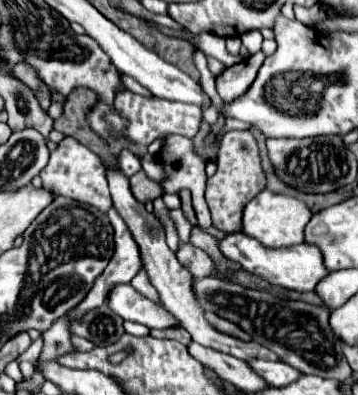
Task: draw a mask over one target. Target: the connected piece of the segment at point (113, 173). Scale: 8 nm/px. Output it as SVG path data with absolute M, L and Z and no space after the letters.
M103 160L103 166L107 168L107 182L109 182L109 190L111 190L111 200L113 200L113 206L117 208L117 212L121 214L121 218L127 222L131 234L133 234L133 240L137 242L139 246L139 252L141 252L141 260L143 260L143 266L147 268L149 272L149 278L151 278L151 284L157 288L159 296L161 296L161 304L165 304L165 308L169 308L169 312L173 312L173 316L177 316L181 320L181 326L191 334L191 338L199 344L205 344L209 348L217 348L219 352L225 352L225 354L231 354L239 360L251 360L251 358L263 358L263 360L279 360L271 350L263 348L261 344L257 342L243 342L239 338L233 338L229 334L223 334L223 332L217 332L217 328L213 328L207 320L205 320L205 312L203 308L199 306L197 302L197 296L195 296L195 290L193 290L193 274L183 268L179 264L179 260L175 258L175 254L171 252L171 248L167 246L165 242L165 232L161 228L161 224L157 222L157 218L153 214L149 214L145 210L145 206L135 200L135 196L131 194L129 190L129 178L121 172L119 164L111 166Z

